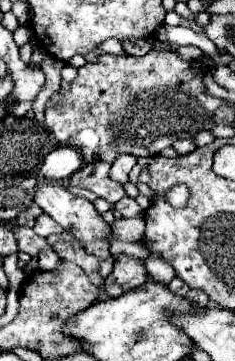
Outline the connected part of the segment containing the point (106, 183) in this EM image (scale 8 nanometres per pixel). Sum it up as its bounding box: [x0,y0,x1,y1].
[71,161,125,205]

